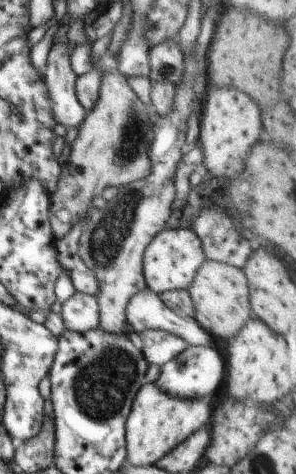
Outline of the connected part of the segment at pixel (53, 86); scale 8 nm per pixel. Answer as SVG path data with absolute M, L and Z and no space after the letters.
M61 40L51 46L47 64L43 68L43 78L51 98L51 112L55 124L66 129L80 127L85 120L86 111L76 96L76 79L78 76L71 68L73 43Z

